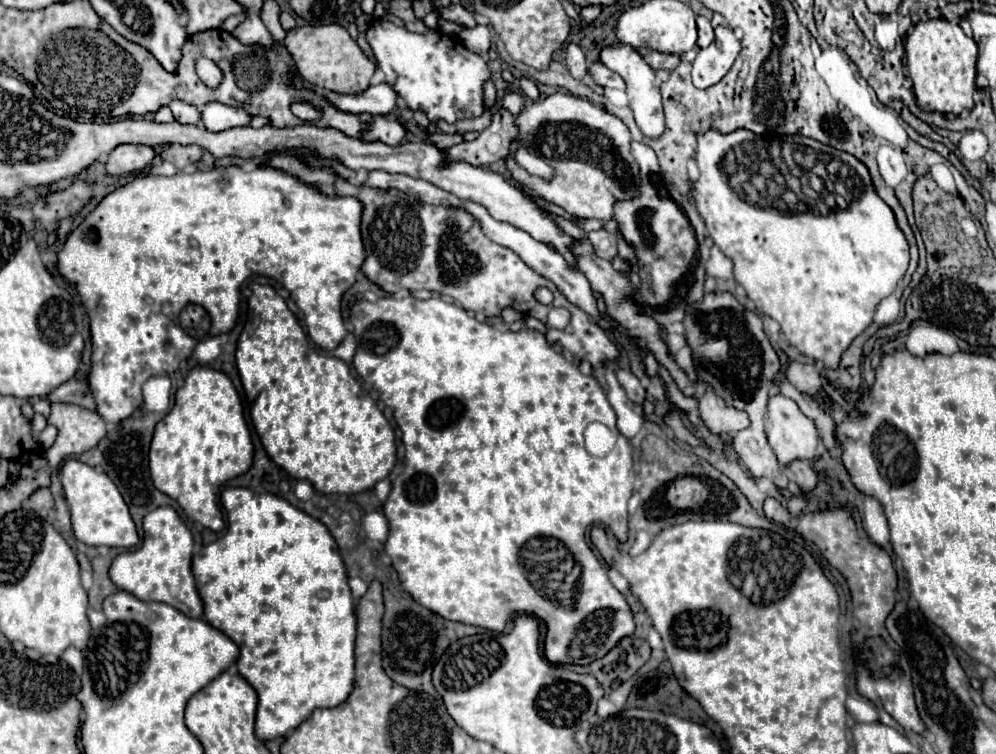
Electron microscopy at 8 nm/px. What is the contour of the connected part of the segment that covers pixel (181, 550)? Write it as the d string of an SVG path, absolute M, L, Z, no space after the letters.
M169 506L157 508L143 518L143 544L137 550L119 554L111 568L111 582L125 592L131 592L139 600L171 604L175 610L183 612L189 618L203 616L203 602L197 594L193 572L191 572L191 550L193 536L189 528L181 522L177 512Z

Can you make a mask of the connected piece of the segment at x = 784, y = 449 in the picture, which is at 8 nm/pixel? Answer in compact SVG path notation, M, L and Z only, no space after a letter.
M773 394L771 400L769 400L767 440L769 440L773 452L777 454L777 460L779 460L779 464L783 468L787 468L787 464L791 464L793 460L807 460L807 462L811 462L817 456L819 438L817 438L817 428L815 428L813 420L809 420L799 410L799 406L791 398L785 398L783 394Z

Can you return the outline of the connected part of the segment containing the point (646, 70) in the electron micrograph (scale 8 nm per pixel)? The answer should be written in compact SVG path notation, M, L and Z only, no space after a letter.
M619 44L619 46L605 46L601 50L601 62L617 72L625 84L627 84L627 96L629 96L629 104L633 108L635 114L635 122L641 128L641 132L649 138L657 138L661 136L663 128L665 128L665 120L663 120L663 104L661 104L661 94L659 94L659 86L655 80L655 70L643 60L643 56L637 52L637 48L631 48L629 44Z

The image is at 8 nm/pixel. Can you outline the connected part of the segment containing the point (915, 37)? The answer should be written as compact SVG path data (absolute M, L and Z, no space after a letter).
M945 18L919 22L915 24L915 30L907 36L905 54L909 78L913 82L917 106L921 110L959 116L963 110L973 108L977 44L973 38L965 36L961 26L951 24Z

